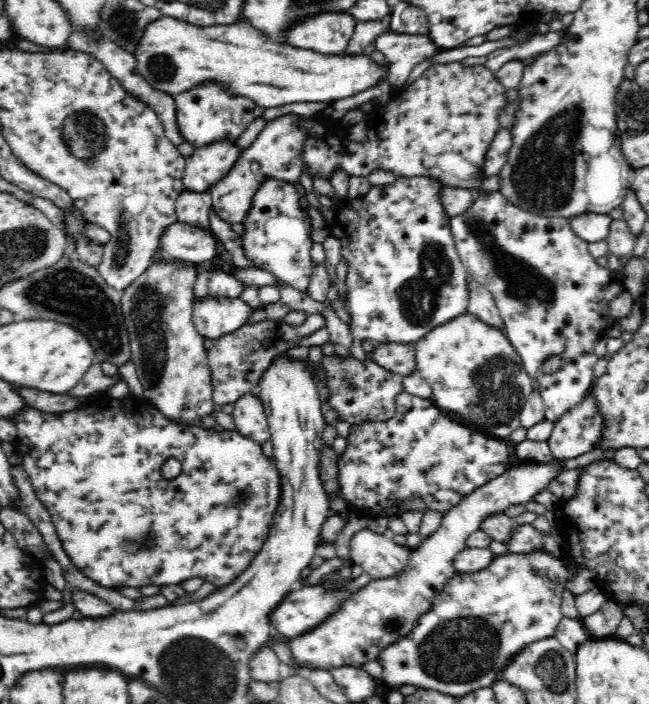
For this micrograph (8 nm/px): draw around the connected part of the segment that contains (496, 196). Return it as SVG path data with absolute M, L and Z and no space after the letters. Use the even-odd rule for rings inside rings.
M475 191L474 202L461 214L458 214L458 216L450 217L448 222L450 223L452 235L454 235L454 243L456 243L456 251L458 251L458 255L460 255L462 259L462 264L465 265L470 278L476 279L478 283L482 284L482 286L486 287L493 294L500 316L503 318L503 327L506 337L508 337L508 340L514 345L516 352L520 355L524 370L528 373L528 376L532 380L538 382L537 392L542 396L546 420L550 420L553 424L558 422L560 418L564 416L564 412L568 412L571 408L574 408L574 406L578 406L595 385L596 378L593 373L593 368L599 357L594 353L594 342L598 340L598 337L600 337L604 331L615 323L616 319L610 314L609 304L616 296L620 295L620 292L624 289L623 272L609 269L607 266L602 267L598 265L598 262L596 262L595 258L592 257L588 251L588 243L578 238L578 235L572 231L569 219L538 216L537 213L526 212L526 209L520 208L515 203L511 203L505 196L502 196L502 193L499 191ZM552 355L562 357L562 368L556 370L554 374L544 374L541 371L541 364Z

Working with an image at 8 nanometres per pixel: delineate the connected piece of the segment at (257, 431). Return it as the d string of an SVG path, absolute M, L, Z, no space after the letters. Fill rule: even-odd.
M257 391L246 394L234 403L232 417L236 425L235 431L240 435L258 444L264 444L271 438L267 417Z

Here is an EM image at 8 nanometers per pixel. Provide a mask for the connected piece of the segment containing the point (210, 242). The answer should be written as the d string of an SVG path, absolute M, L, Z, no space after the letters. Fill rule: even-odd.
M176 221L165 228L159 248L167 257L200 264L219 256L217 242L218 239L205 228Z

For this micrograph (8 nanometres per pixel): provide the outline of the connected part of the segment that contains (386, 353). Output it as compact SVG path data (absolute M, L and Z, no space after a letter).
M378 343L367 356L382 368L408 376L416 371L415 346L413 343Z

